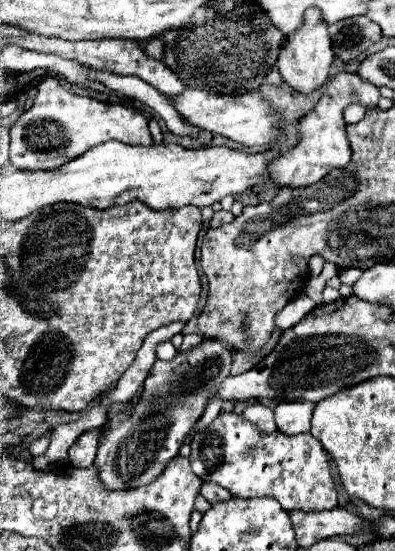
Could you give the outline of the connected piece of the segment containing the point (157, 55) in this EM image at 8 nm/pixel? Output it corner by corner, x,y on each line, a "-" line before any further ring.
159,38
152,39
145,44
144,51
148,57
161,60
165,51
164,42

